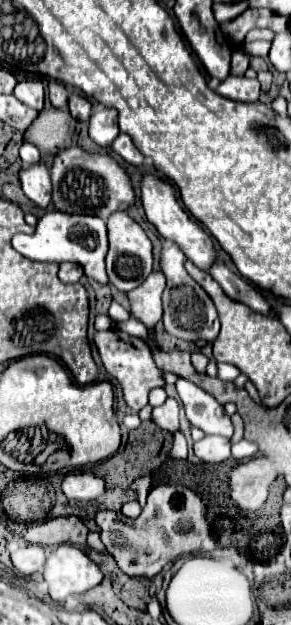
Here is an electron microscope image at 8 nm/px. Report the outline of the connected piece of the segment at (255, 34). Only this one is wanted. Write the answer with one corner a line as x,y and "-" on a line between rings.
253,29
245,37
245,43
253,42
254,40
272,40
275,33
269,29

